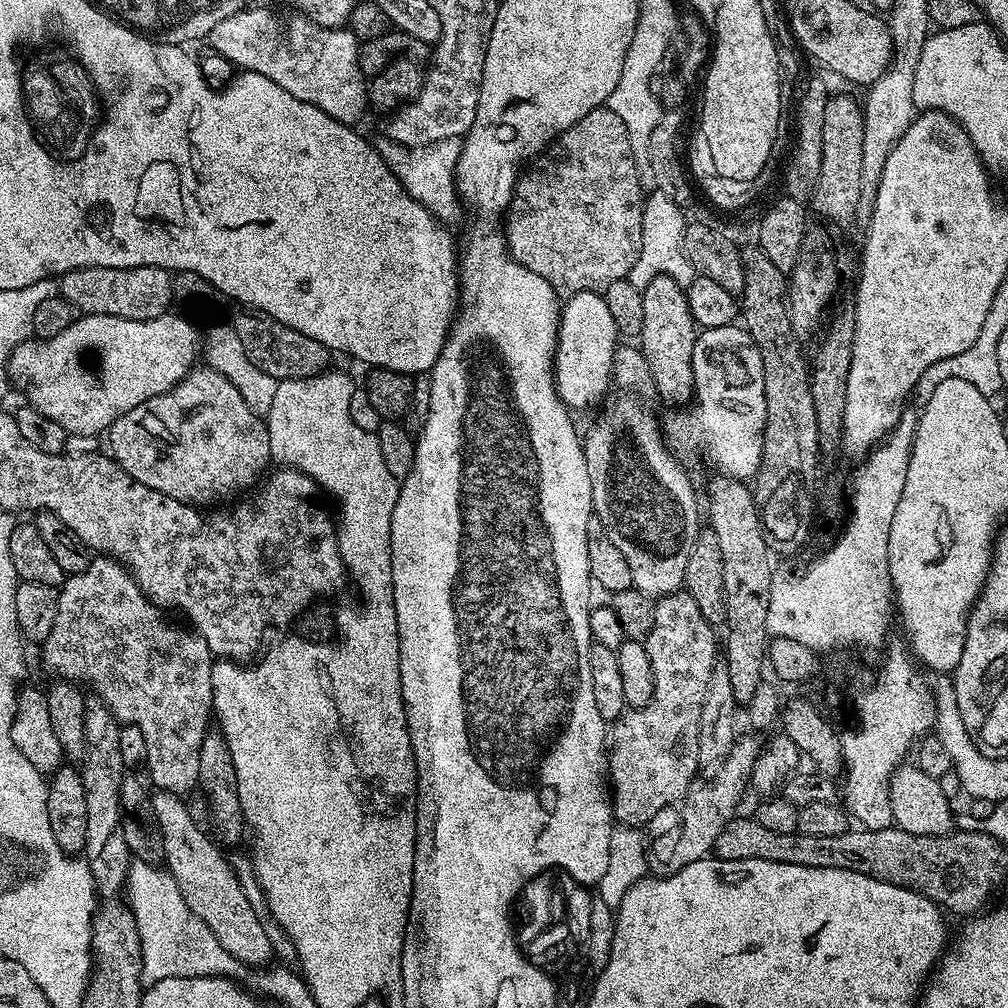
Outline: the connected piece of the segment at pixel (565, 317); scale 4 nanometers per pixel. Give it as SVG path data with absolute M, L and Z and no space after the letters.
M573 292L567 299L560 313L560 343L556 345L554 361L556 389L569 410L595 409L610 392L618 333L610 306L606 306L601 293Z

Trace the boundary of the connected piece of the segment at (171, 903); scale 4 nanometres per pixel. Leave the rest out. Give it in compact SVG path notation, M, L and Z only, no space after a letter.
M137 859L128 872L126 903L136 916L144 958L143 979L149 985L162 982L162 978L231 977L236 974L232 972L241 971L240 961L222 947L201 920L193 917L167 867Z

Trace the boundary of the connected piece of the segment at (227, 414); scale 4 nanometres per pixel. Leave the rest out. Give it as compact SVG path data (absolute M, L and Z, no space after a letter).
M207 366L193 368L192 371L186 374L186 378L179 380L166 394L158 394L154 398L142 402L142 406L134 406L134 410L122 414L122 418L118 418L108 429L106 439L108 439L109 446L112 447L110 449L112 459L122 466L122 470L126 470L126 474L130 474L130 478L142 482L142 486L150 486L150 490L158 490L170 498L181 500L183 504L193 506L216 506L221 502L231 501L233 498L247 493L269 471L268 464L273 463L272 451L270 450L270 434L268 433L265 417L256 416L254 410L250 410L250 406L246 404L246 398L242 398L242 394L234 386L234 382L230 382L230 378L226 378L218 370Z

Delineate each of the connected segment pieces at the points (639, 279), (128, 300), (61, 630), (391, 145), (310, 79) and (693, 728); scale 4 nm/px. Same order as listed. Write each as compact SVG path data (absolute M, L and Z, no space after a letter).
M652 190L644 197L642 210L642 250L638 262L629 270L626 279L634 286L644 289L654 278L669 276L682 285L689 285L698 275L696 267L684 253L685 209L676 203L676 199L659 190Z
M79 268L58 280L58 292L85 316L106 314L127 320L153 320L174 304L172 276L167 268Z
M100 554L93 558L86 566L86 570L71 573L58 589L58 615L54 618L54 627L50 634L42 641L44 648L44 664L53 673L53 677L61 680L71 680L77 685L85 686L89 684L93 688L95 695L103 700L104 705L112 711L121 725L136 724L142 730L142 734L148 739L148 758L146 761L146 772L152 775L151 783L159 791L185 794L197 787L200 775L198 774L198 752L202 746L202 738L210 731L210 725L214 720L214 709L212 706L212 665L214 657L208 649L208 643L202 639L195 631L187 630L183 632L180 628L175 628L158 609L152 605L153 601L144 595L144 591L136 584L136 579L132 573L120 563L119 560L107 555Z
M383 134L373 135L371 141L378 154L382 154L386 166L390 166L390 170L398 178L398 182L402 182L406 191L419 204L426 206L432 216L445 226L453 226L452 224L459 222L462 201L460 191L456 189L456 167L464 146L461 137L442 138L438 142L430 142L417 148L402 146Z
M249 6L218 22L206 37L213 53L231 60L237 69L266 74L270 82L278 82L282 90L290 90L294 98L318 106L330 118L343 124L359 125L364 107L369 107L368 84L360 68L360 44L347 27L320 26L303 14L283 16L268 8Z
M687 590L656 600L654 630L643 641L654 674L652 703L621 716L610 732L610 799L612 815L621 825L648 825L654 814L679 805L697 779L698 728L712 671L718 666L716 632Z

